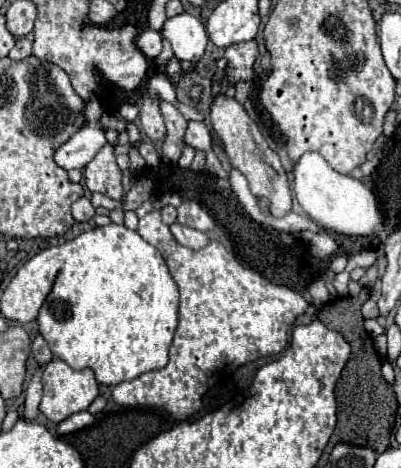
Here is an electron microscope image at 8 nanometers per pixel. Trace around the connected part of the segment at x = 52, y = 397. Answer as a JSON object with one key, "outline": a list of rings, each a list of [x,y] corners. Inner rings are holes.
{"outline":[[[54,358],[44,366],[42,384],[44,396],[40,412],[56,424],[86,410],[98,396],[98,384],[92,370],[72,370],[60,358]]]}

